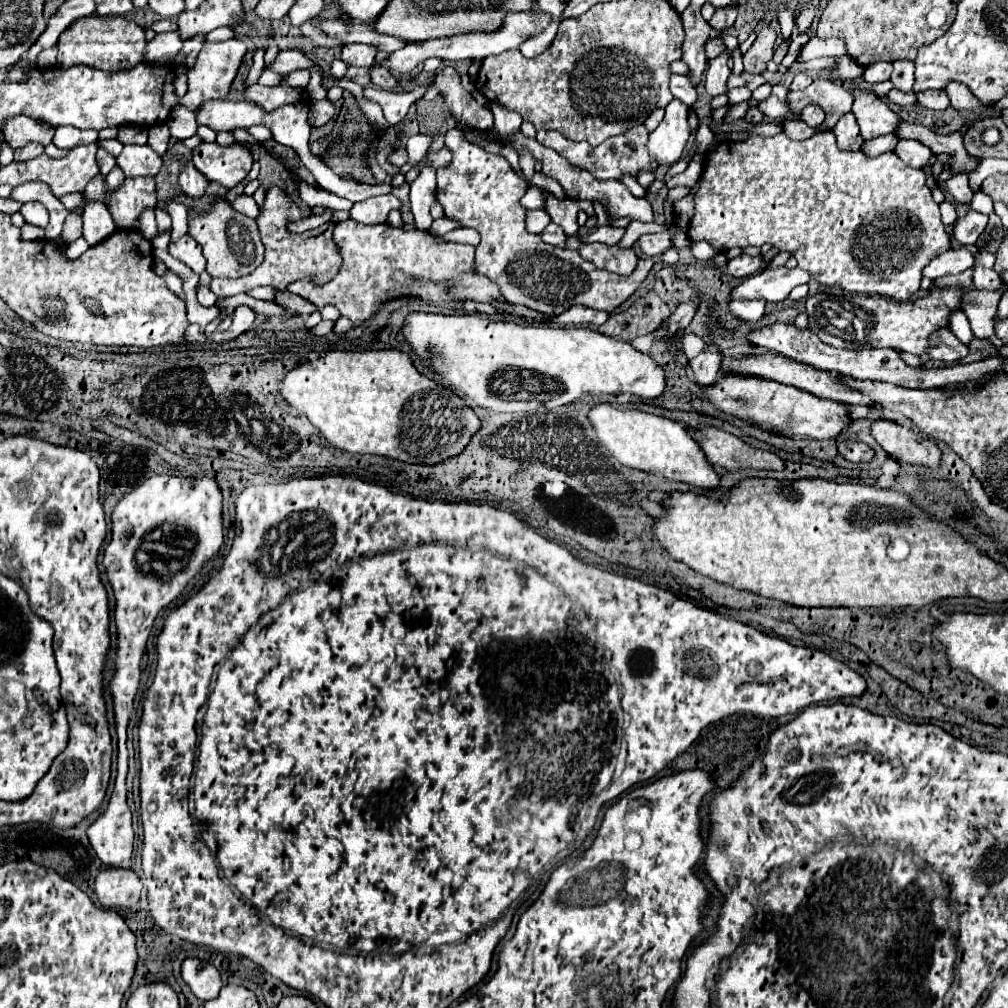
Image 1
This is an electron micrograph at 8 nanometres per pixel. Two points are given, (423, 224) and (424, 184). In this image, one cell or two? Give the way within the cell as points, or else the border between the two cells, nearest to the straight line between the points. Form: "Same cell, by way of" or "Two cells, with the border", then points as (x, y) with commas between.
Same cell, by way of (417, 204)

